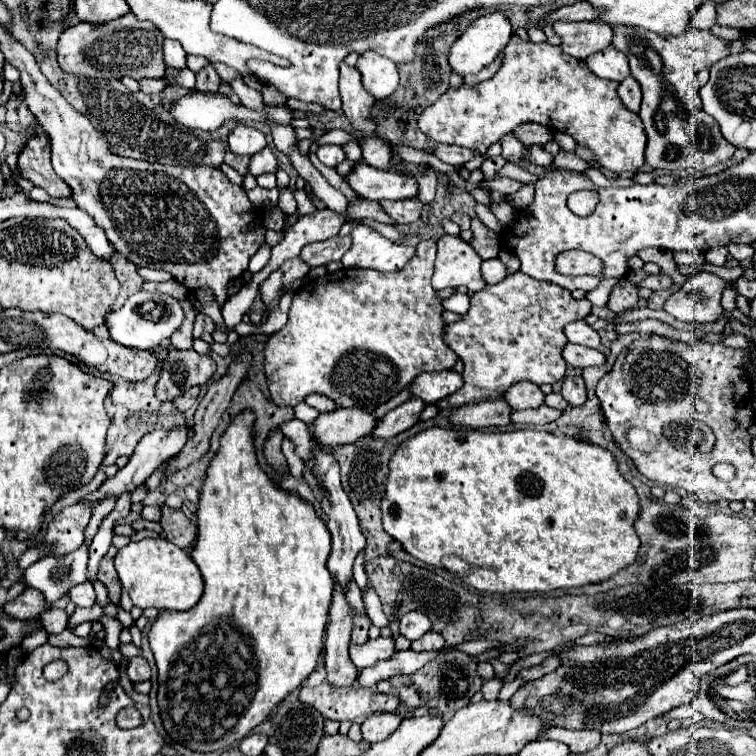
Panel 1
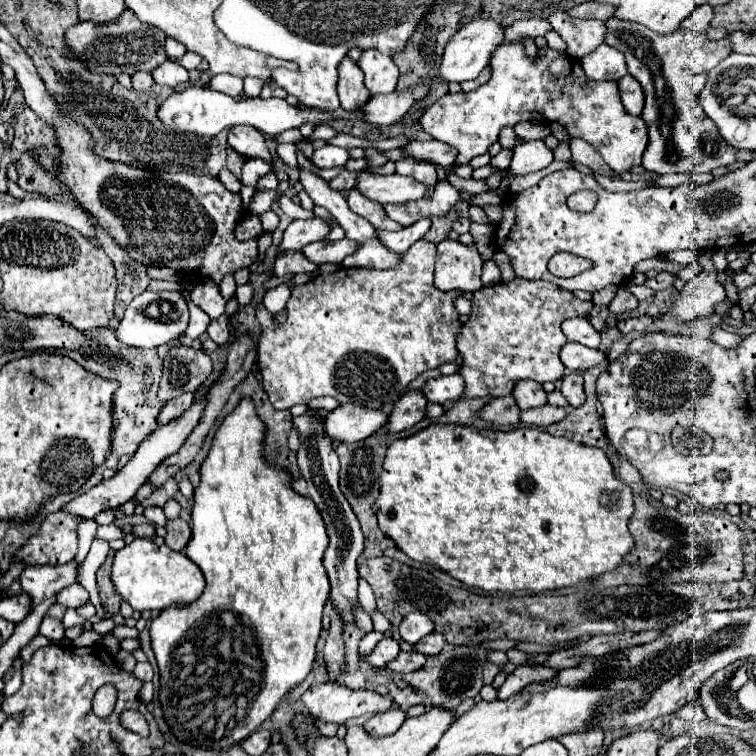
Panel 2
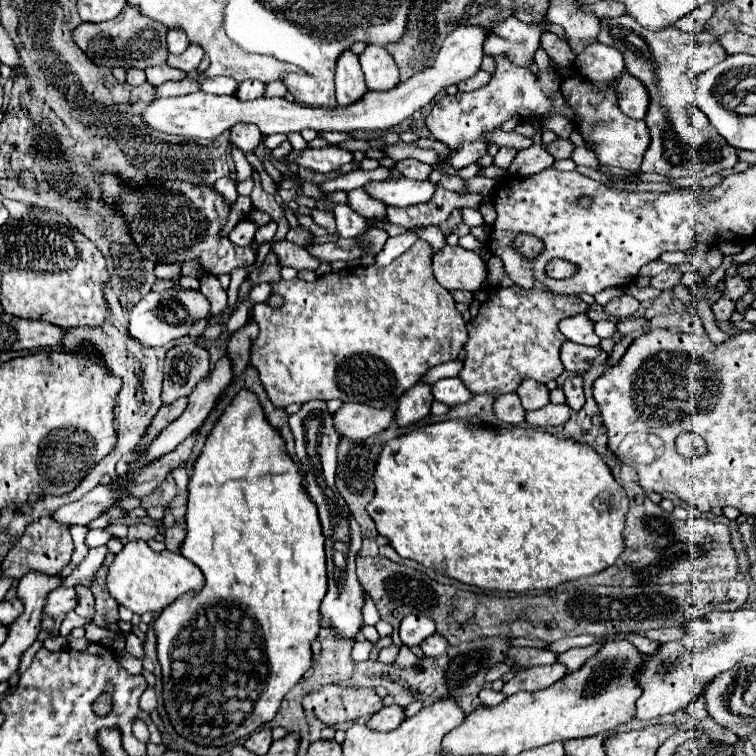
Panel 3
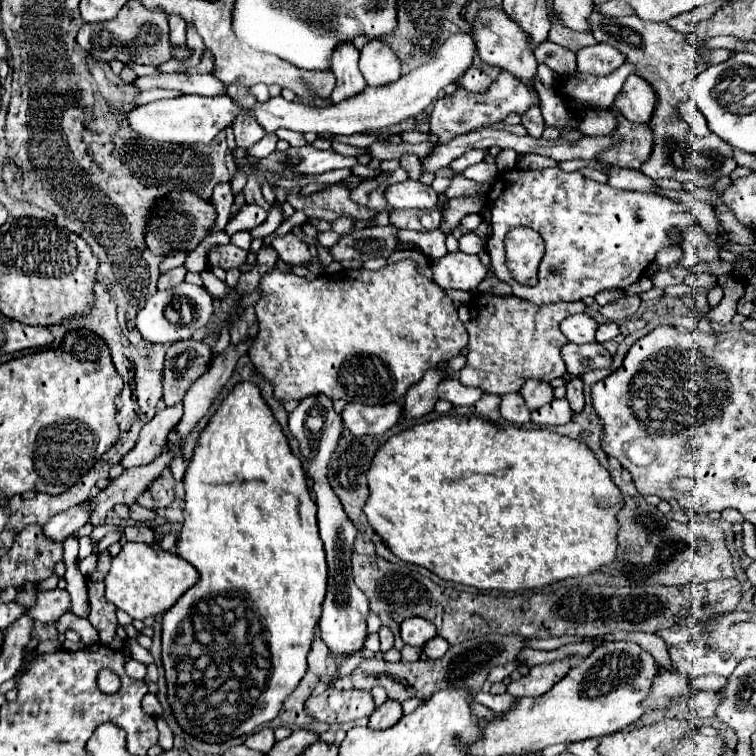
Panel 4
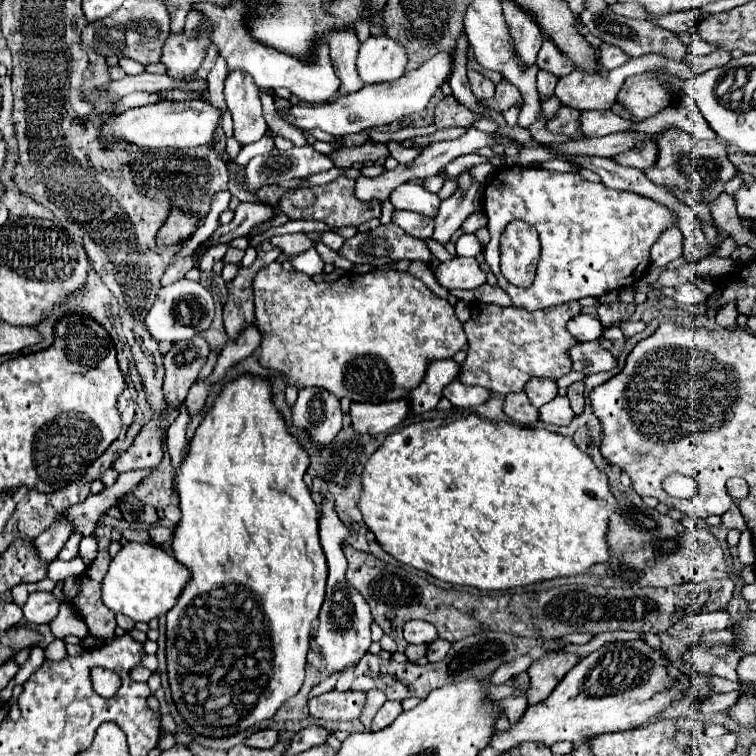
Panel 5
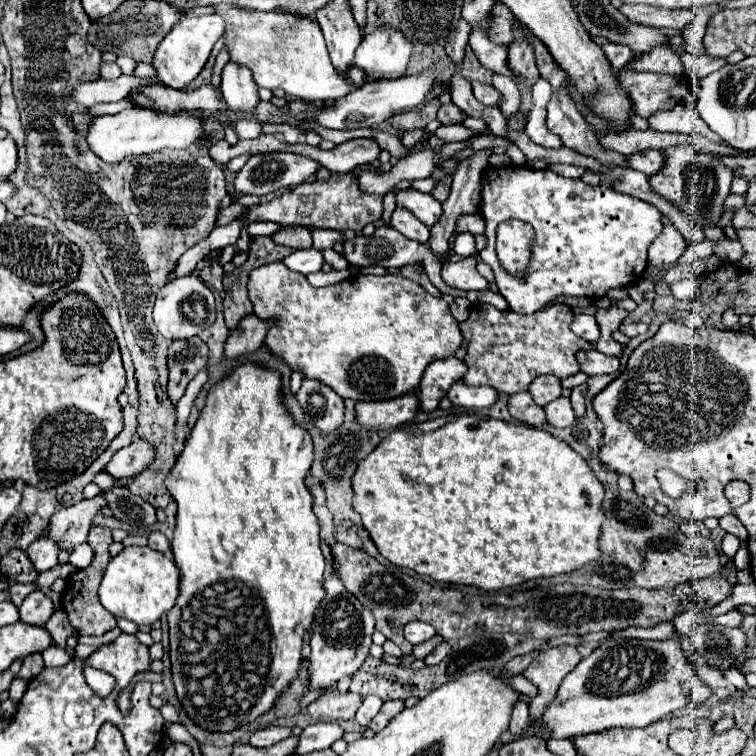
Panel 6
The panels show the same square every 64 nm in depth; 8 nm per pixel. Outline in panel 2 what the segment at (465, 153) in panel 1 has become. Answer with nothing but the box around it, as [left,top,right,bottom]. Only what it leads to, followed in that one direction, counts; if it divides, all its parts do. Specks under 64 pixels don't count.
[402,140,456,168]

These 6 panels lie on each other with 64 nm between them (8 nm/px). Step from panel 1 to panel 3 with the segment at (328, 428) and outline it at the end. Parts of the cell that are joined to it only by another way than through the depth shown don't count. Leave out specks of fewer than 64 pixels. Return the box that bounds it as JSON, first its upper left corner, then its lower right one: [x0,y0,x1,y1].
[334,404,394,440]

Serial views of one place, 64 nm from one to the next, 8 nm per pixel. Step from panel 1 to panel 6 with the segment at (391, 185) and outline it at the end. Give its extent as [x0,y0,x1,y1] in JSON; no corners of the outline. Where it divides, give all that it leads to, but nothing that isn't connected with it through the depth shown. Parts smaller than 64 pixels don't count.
[396,188,440,228]

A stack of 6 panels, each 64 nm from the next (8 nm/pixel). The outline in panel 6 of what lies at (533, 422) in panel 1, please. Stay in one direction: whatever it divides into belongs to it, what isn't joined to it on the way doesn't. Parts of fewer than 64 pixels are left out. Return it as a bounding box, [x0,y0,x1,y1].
[544,396,576,428]

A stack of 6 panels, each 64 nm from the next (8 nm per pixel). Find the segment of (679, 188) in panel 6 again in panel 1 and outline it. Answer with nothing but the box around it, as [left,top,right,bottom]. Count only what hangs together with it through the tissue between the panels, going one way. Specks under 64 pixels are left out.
[612,26,744,172]

